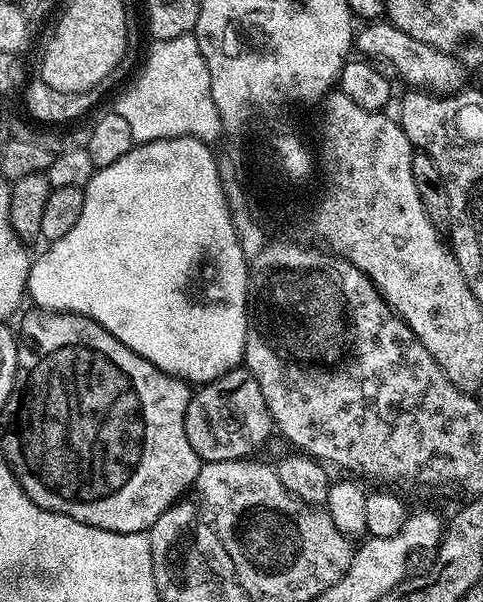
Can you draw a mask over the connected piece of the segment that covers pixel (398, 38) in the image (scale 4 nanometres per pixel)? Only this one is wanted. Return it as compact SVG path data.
M374 20L366 26L358 34L358 42L356 38L356 50L359 50L361 57L366 60L383 58L384 60L392 60L392 64L396 64L396 72L401 81L406 81L405 84L410 88L425 88L430 92L450 92L455 89L454 86L458 82L458 77L461 76L462 70L458 67L458 62L453 53L445 50L437 50L428 44L424 44L420 40L412 40L412 36L408 36L408 32L400 32L400 28L396 28L389 20Z

